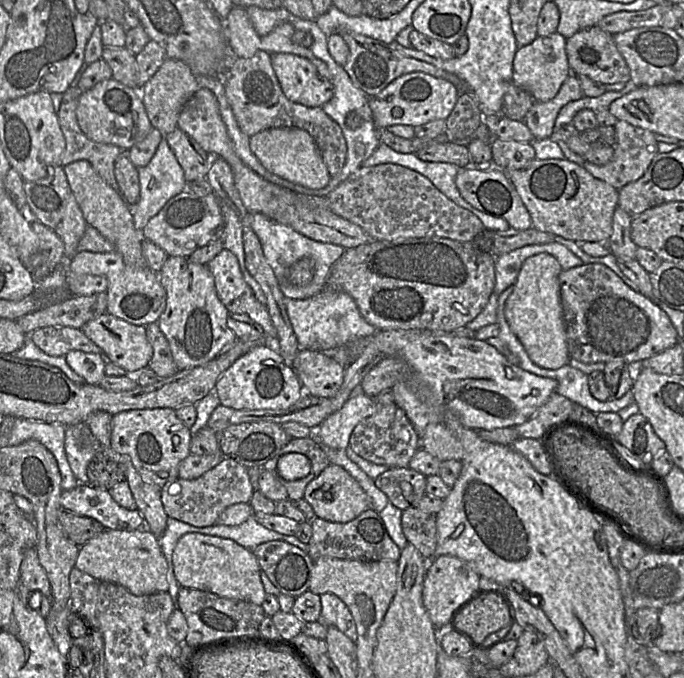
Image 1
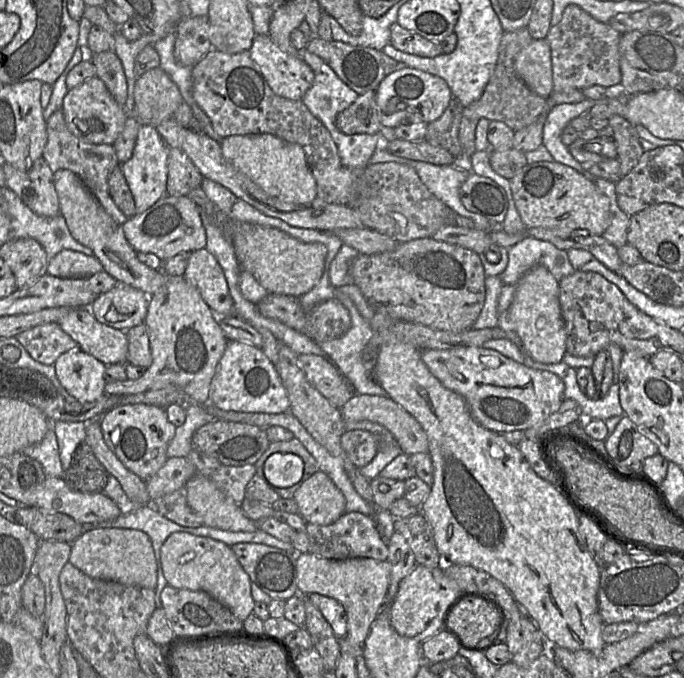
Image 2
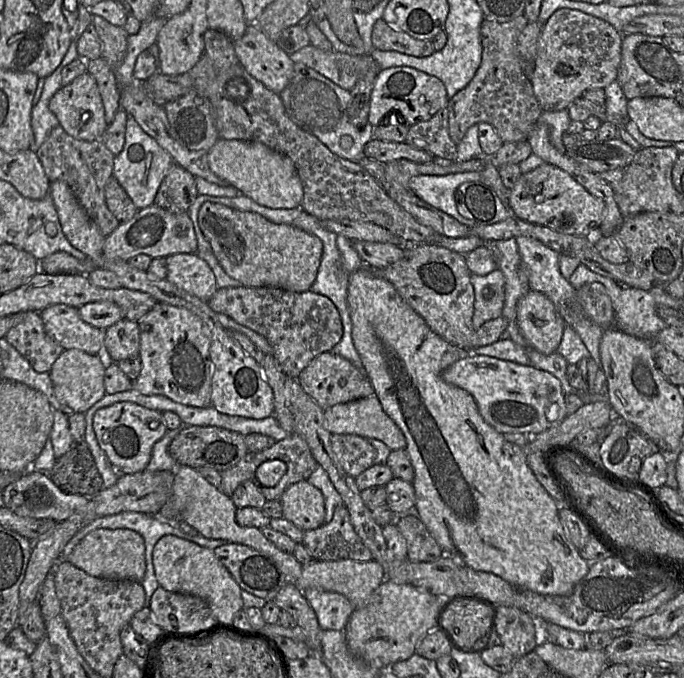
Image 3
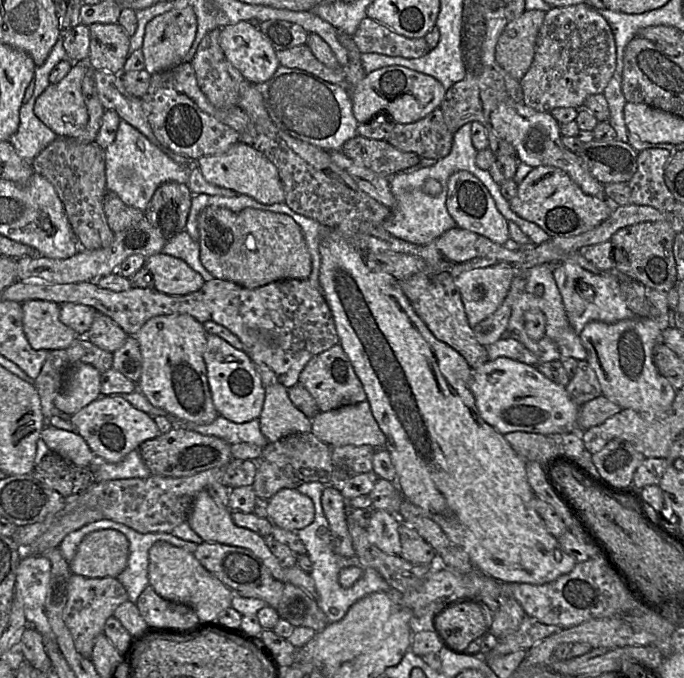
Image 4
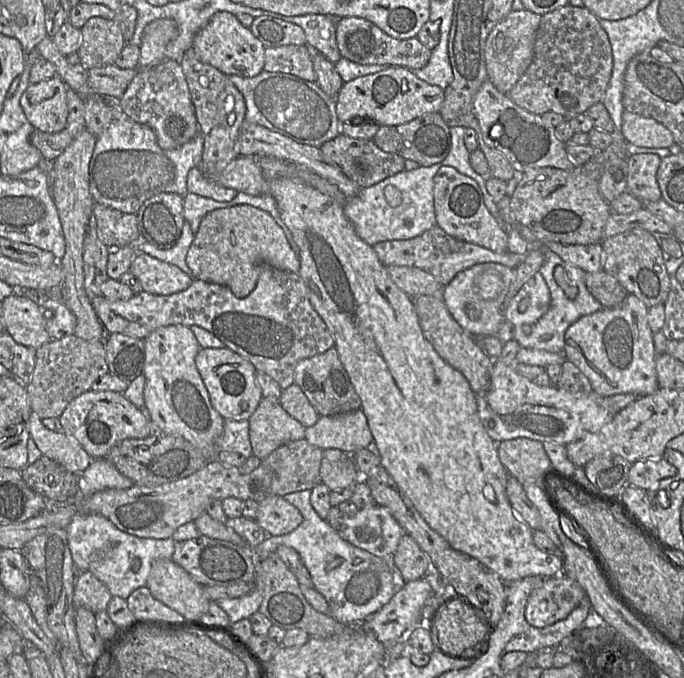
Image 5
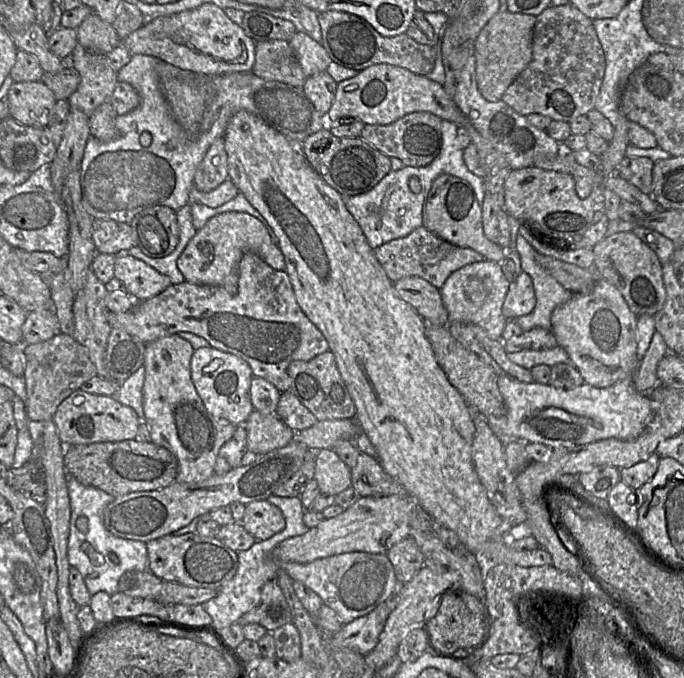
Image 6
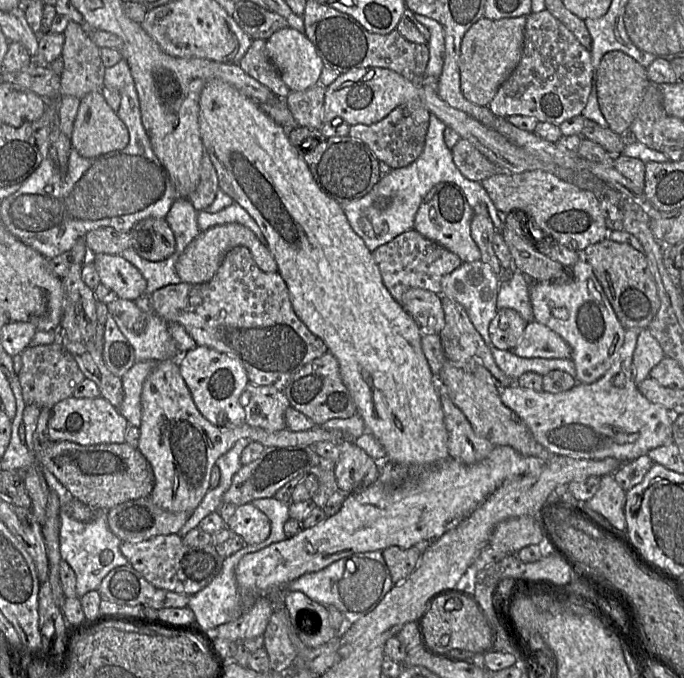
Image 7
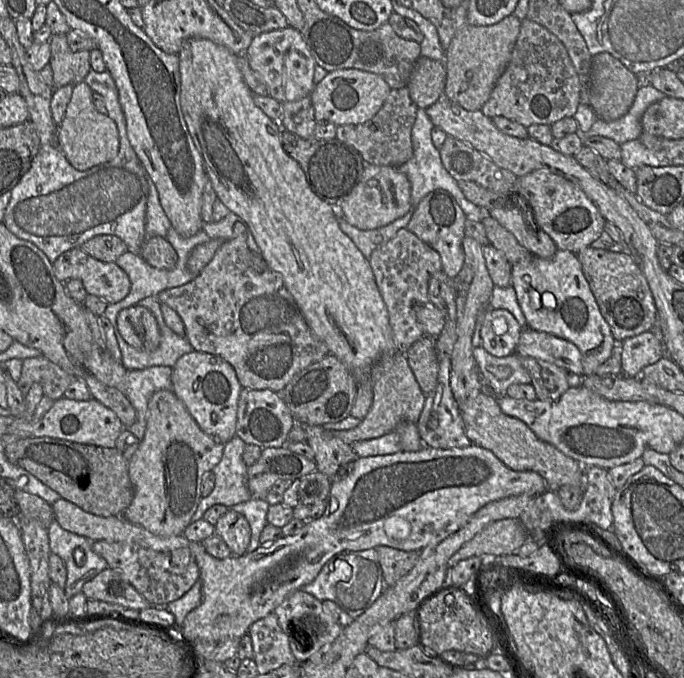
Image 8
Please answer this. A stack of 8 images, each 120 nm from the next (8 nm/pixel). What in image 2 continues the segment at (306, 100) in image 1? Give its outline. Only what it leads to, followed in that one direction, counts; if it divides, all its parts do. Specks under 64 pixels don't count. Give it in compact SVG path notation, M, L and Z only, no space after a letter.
M256 34L249 54L276 95L301 100L314 81L312 68L283 51L268 35Z

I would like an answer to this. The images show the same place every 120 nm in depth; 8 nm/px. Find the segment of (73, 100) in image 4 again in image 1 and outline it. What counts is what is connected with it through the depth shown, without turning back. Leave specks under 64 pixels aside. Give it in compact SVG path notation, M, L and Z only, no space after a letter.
M113 78L103 80L81 94L76 116L80 129L89 139L115 145L125 151L145 139L153 129L139 89L128 87Z

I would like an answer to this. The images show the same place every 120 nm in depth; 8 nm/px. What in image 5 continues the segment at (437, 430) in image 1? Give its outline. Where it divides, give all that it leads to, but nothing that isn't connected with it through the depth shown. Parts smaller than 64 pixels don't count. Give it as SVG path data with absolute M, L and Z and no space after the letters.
M361 409L320 416L313 426L305 429L304 438L322 450L335 448L347 454L366 448L373 441L367 418Z

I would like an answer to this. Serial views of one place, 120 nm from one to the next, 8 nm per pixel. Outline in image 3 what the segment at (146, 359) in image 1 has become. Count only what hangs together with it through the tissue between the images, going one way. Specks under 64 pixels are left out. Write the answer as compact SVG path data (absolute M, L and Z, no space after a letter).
M65 304L51 305L39 312L45 332L65 350L78 349L92 355L104 352L105 329L86 323L79 315L78 308Z

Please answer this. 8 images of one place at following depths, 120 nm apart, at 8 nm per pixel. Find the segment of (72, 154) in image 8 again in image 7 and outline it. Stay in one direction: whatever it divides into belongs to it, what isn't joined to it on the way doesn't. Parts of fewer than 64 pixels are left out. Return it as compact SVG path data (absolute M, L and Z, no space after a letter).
M93 91L80 99L70 142L72 149L76 150L80 156L92 158L124 149L129 142L129 133L125 124L109 106L100 91Z

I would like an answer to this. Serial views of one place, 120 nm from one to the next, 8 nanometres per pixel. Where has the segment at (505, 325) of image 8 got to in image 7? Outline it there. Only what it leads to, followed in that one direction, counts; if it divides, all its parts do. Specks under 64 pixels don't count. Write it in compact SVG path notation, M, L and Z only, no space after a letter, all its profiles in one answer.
M497 310L488 327L492 346L498 350L511 351L520 341L525 326L525 321L515 310Z

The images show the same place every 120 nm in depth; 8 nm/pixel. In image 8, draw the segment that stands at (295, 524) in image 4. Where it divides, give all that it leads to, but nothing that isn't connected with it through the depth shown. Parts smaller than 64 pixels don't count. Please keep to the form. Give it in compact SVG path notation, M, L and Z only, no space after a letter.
M229 509L214 527L215 534L229 547L231 556L240 556L247 552L251 540L251 527L242 514Z

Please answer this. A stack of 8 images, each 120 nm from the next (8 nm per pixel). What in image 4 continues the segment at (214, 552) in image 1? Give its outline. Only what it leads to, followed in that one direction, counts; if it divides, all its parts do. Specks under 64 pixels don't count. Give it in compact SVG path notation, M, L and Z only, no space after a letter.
M165 541L156 542L149 550L148 577L149 584L158 595L164 599L191 607L201 621L216 620L223 610L231 607L234 591L206 570L193 553Z

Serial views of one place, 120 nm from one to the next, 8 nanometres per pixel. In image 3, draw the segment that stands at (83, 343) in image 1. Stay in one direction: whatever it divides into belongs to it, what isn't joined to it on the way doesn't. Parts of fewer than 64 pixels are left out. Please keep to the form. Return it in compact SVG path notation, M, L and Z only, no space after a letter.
M27 311L14 316L15 325L4 338L29 361L36 372L49 373L53 363L65 349L45 332L38 312Z

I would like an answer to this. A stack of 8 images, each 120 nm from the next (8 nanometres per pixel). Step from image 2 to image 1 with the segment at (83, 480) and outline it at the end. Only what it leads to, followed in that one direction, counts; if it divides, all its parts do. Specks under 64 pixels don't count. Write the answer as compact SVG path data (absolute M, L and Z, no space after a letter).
M97 453L87 466L88 484L93 487L111 489L117 483L126 481L124 467L118 467L118 462Z

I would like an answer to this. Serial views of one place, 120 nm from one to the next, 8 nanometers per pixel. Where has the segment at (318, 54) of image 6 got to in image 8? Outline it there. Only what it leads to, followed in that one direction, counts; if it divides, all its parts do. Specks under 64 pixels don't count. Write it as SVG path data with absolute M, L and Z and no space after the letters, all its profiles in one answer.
M288 26L254 36L245 55L250 67L266 85L268 96L280 103L310 95L315 86L313 75L317 63L300 30Z

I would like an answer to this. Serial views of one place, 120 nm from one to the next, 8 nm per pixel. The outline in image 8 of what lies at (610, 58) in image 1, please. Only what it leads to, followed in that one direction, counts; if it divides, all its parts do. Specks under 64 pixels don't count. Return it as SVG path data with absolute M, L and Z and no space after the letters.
M523 19L511 58L480 110L490 118L502 116L529 127L573 117L579 104L580 81L565 46L544 26Z

